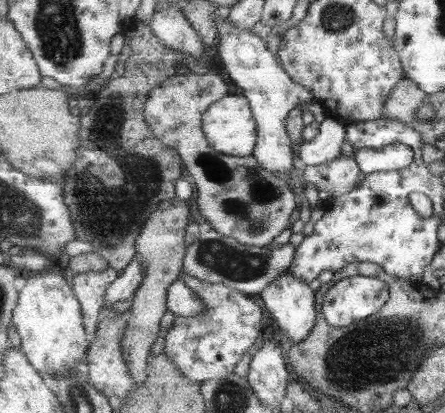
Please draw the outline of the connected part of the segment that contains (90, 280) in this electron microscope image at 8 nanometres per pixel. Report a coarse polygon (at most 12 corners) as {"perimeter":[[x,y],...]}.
{"perimeter":[[119,270],[76,274],[75,295],[82,303],[87,331],[98,331],[107,288]]}

